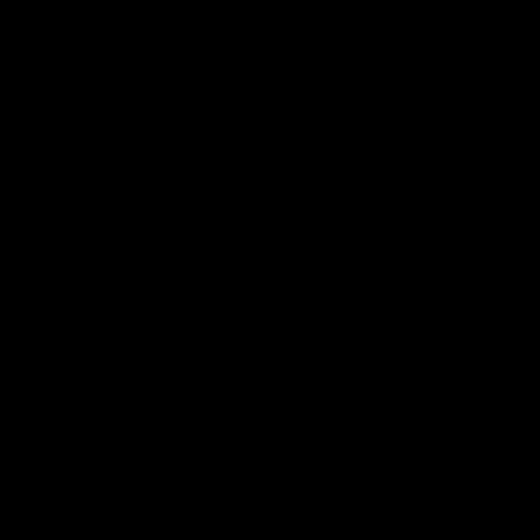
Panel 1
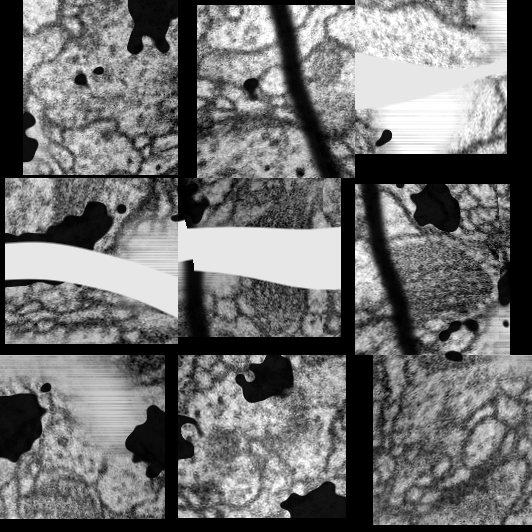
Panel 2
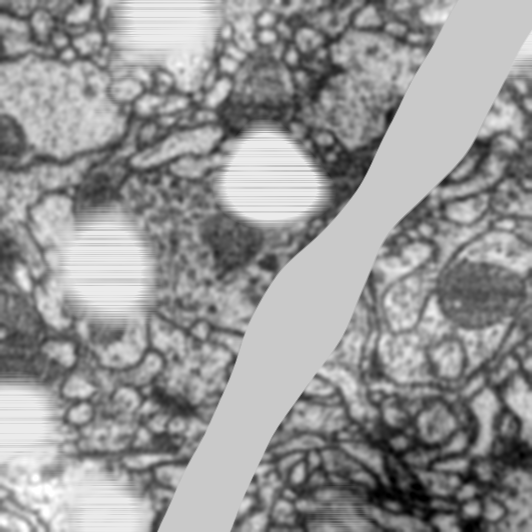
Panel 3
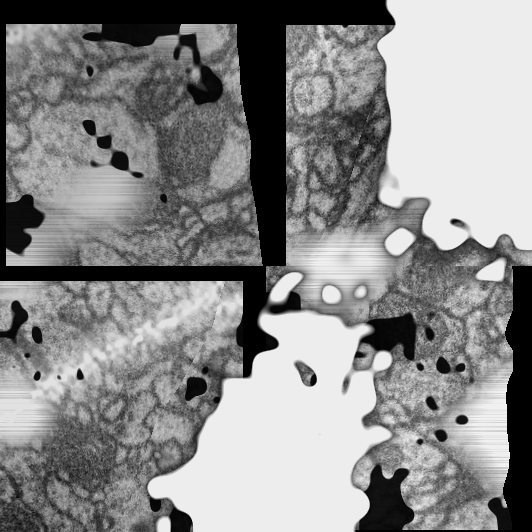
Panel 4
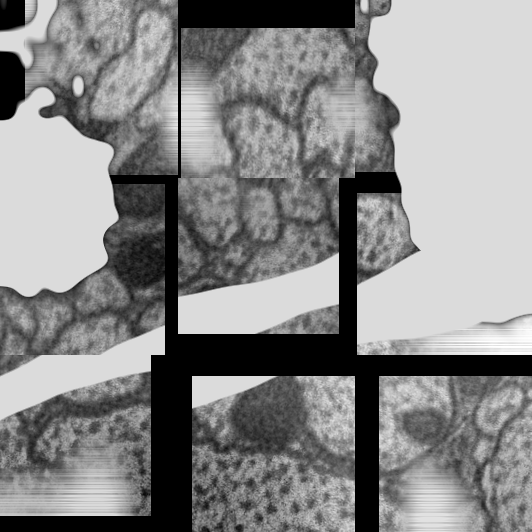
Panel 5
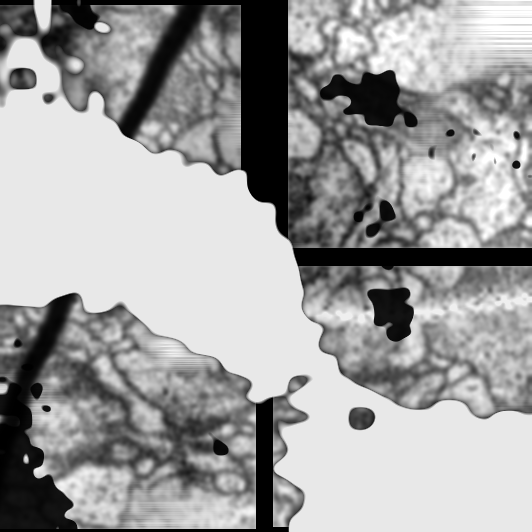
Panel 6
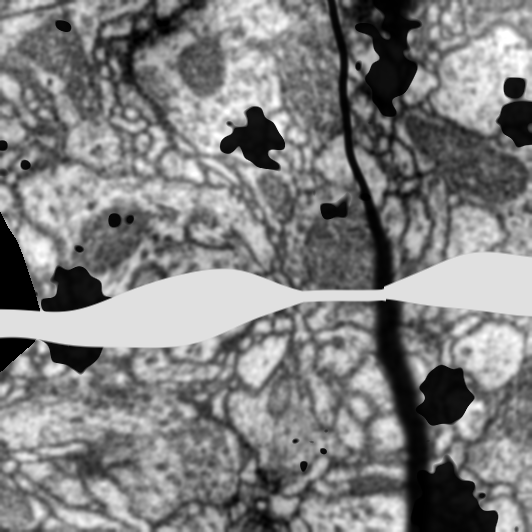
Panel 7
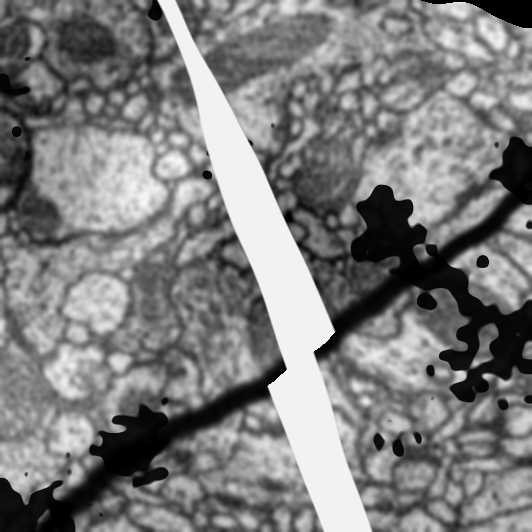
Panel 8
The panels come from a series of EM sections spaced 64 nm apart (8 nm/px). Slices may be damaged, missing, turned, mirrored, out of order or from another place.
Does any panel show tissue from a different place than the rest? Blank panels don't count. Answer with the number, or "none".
5

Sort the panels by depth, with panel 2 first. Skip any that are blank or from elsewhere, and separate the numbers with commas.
2, 7, 6, 8, 3, 4

